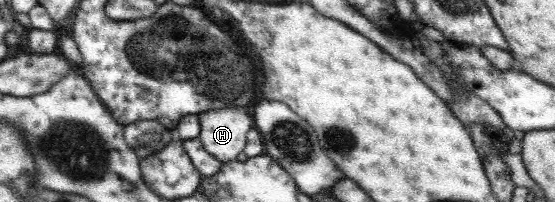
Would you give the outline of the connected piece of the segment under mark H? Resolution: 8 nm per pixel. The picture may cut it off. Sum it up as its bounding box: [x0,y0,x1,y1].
[197,107,253,163]

